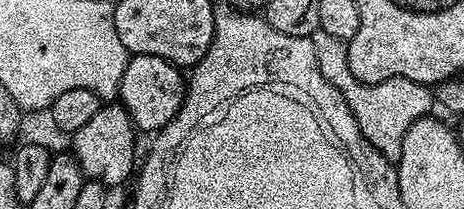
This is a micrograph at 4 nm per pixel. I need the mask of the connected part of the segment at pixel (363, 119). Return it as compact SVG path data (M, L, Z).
M318 30L310 35L312 48L316 48L316 60L320 64L320 72L331 84L344 96L352 116L356 116L356 124L360 124L360 132L384 156L397 164L404 152L404 138L408 136L408 130L416 124L418 118L427 117L431 113L430 105L435 105L436 99L431 87L421 86L416 80L407 78L393 78L376 84L364 84L352 76L352 68L348 68L348 56L346 55L347 43L336 40L336 36L328 32Z

